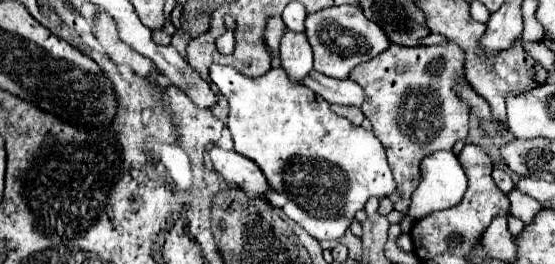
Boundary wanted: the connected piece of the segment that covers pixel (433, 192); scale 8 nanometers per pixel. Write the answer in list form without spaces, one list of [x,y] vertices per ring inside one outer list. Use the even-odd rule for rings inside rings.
[[[433,152],[433,154],[425,156],[421,162],[421,182],[411,196],[411,206],[409,206],[407,214],[413,220],[417,220],[435,210],[449,208],[463,198],[465,188],[467,188],[467,178],[465,178],[465,172],[463,172],[457,156],[453,152]]]

